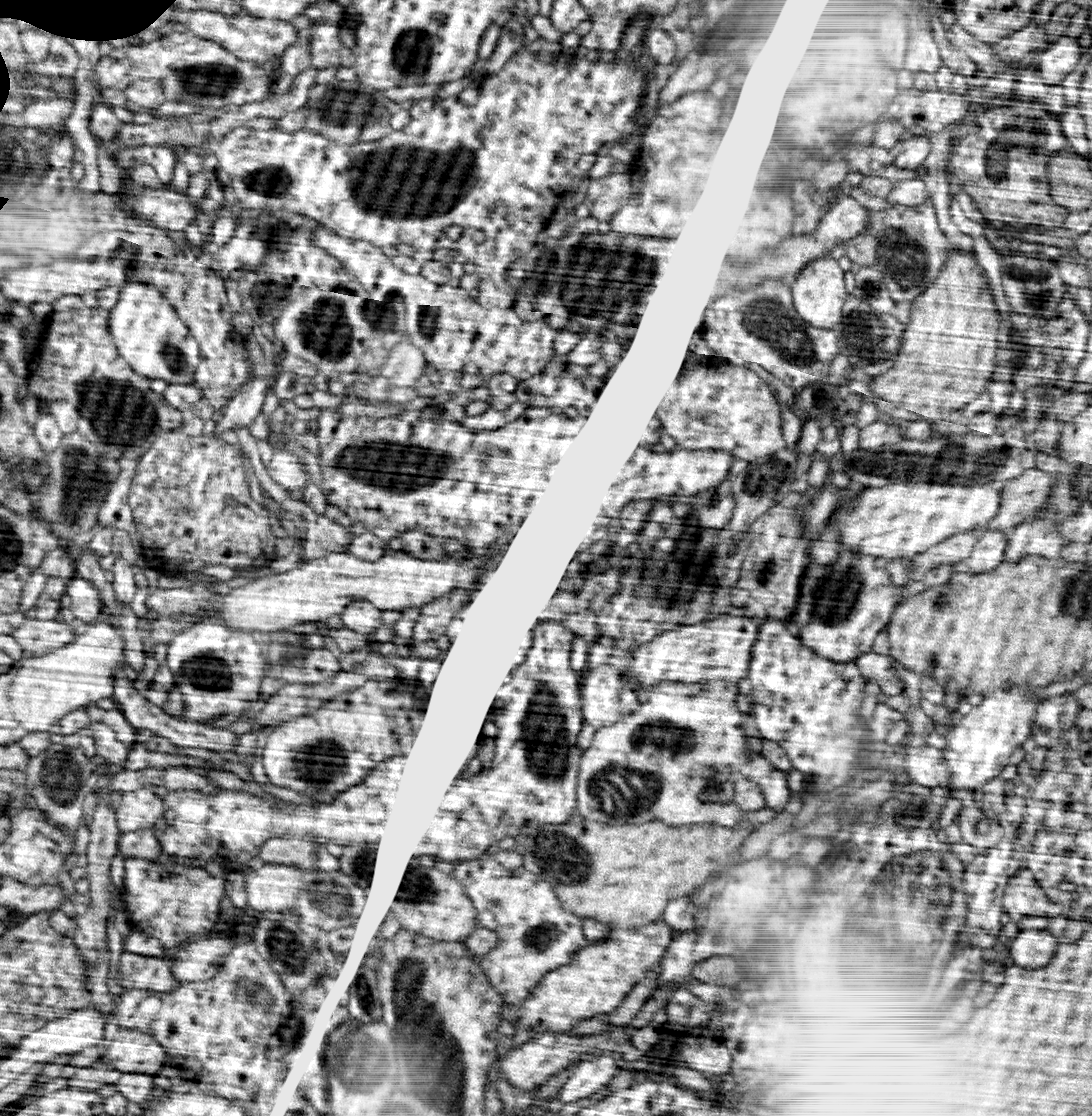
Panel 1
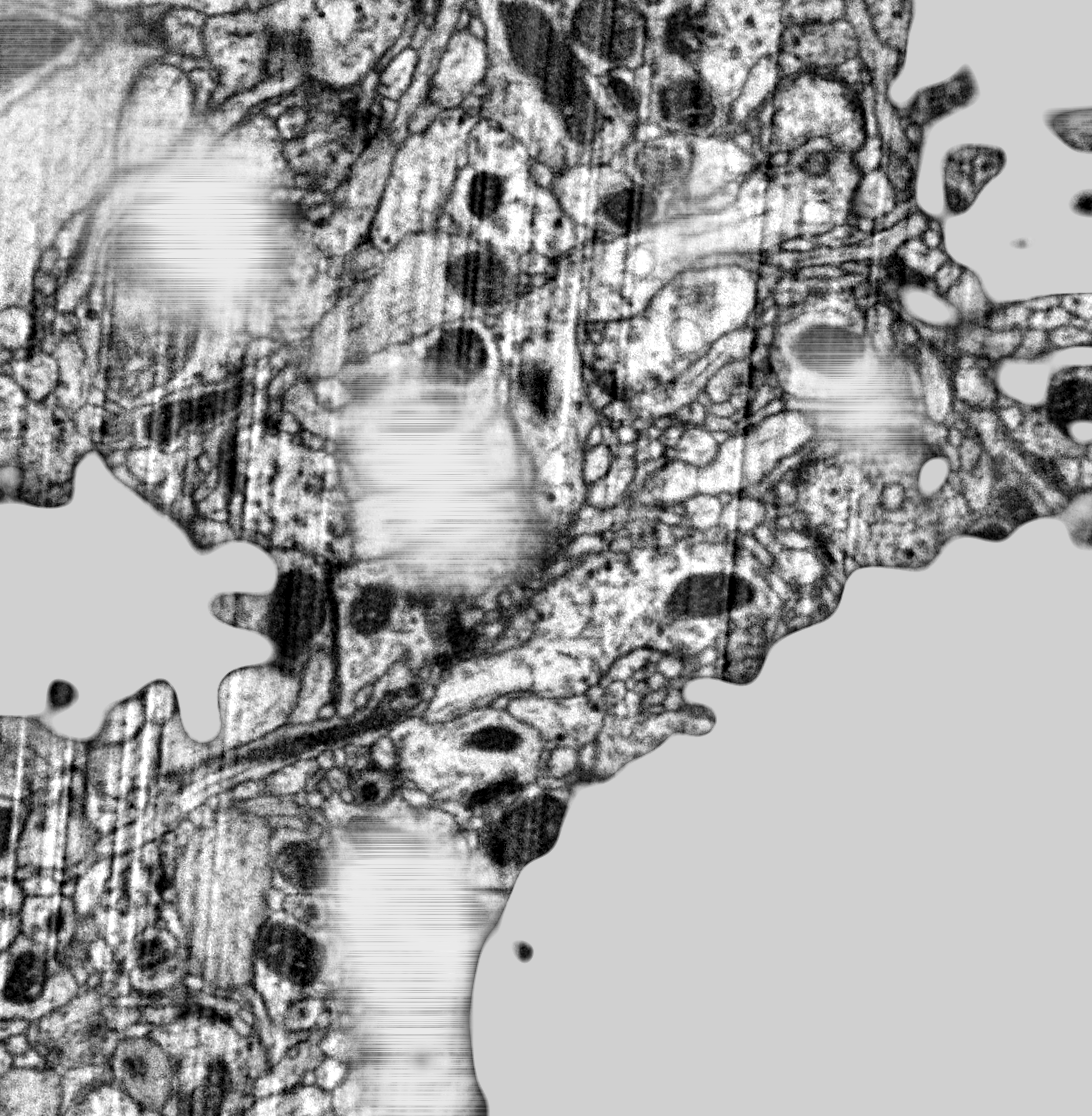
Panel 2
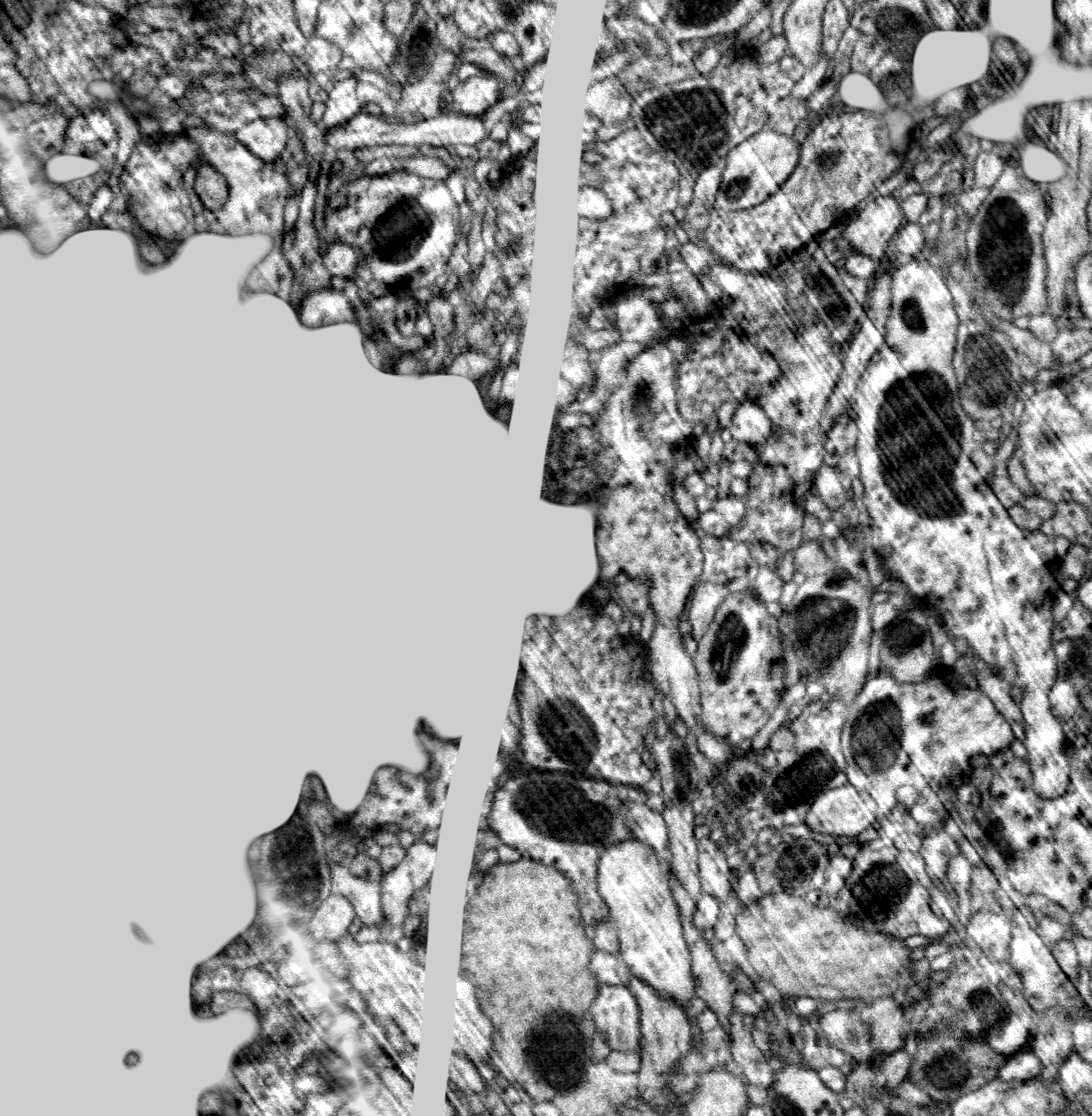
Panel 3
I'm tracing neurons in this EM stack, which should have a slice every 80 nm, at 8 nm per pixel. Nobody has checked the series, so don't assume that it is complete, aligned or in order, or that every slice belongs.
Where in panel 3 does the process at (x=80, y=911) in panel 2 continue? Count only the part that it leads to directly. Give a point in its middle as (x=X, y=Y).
(x=754, y=1068)

